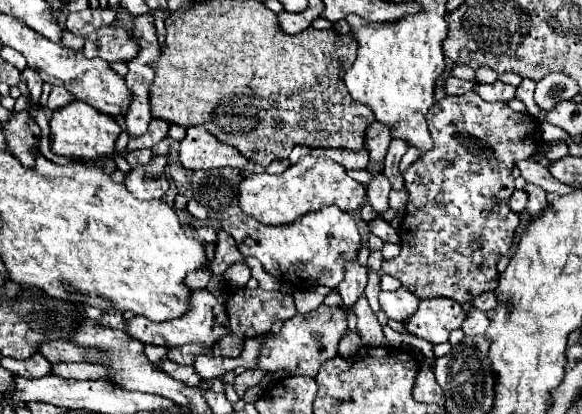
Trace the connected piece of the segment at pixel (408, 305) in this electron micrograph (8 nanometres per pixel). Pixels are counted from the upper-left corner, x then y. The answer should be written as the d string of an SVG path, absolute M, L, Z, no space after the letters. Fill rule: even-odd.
M399 287L397 291L381 291L379 293L379 305L381 305L381 311L389 317L389 319L395 319L395 321L405 321L411 313L415 313L417 305L419 305L419 299L415 295L411 295L411 291Z

